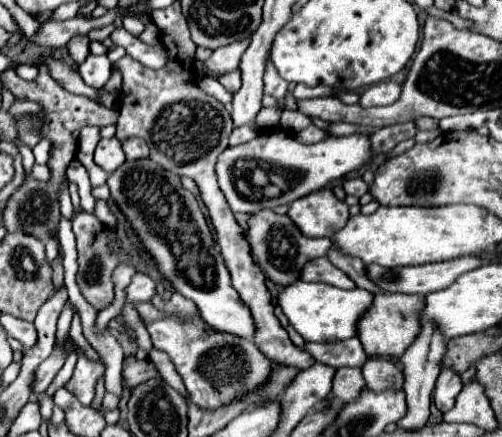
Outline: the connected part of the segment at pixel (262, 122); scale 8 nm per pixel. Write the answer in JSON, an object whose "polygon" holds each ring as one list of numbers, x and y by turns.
{"polygon":[[262,107,256,116,256,124,260,129,269,129,279,121,279,111,275,107]]}

